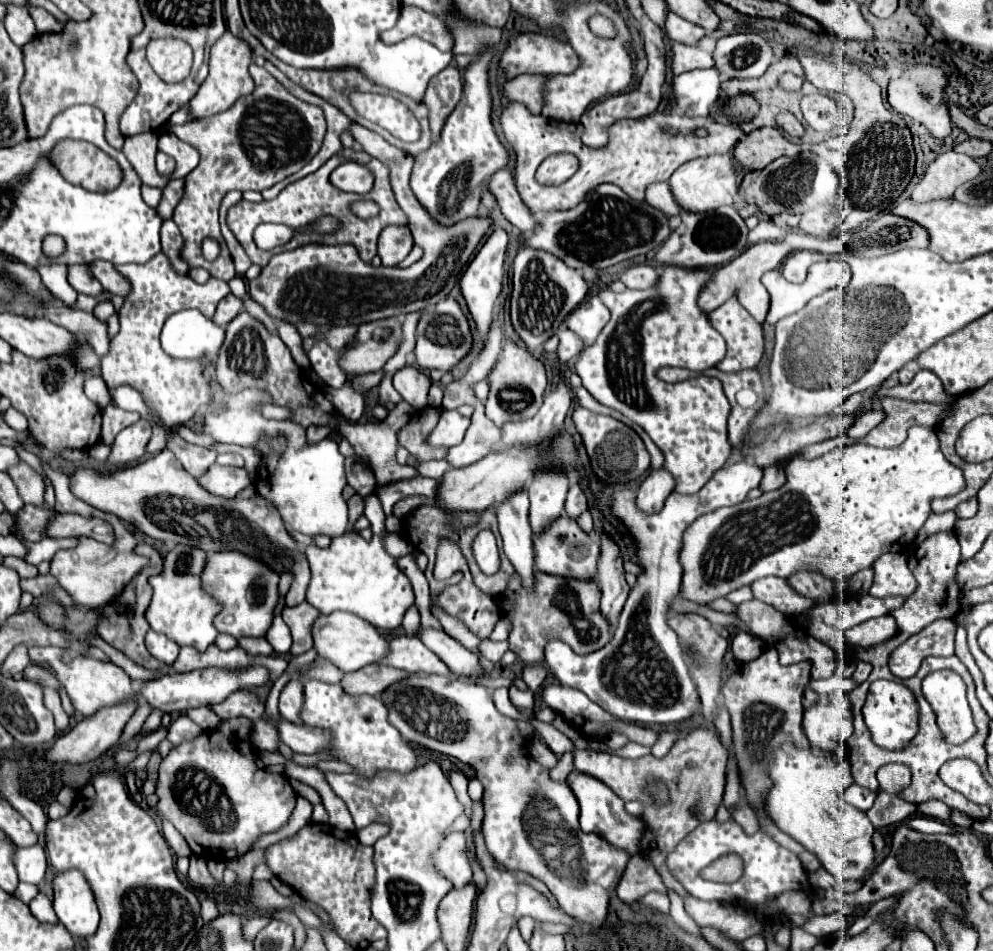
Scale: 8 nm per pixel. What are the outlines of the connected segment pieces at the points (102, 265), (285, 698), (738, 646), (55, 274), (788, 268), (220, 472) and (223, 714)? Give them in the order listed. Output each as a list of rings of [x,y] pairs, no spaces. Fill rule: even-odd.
[[[94,261],[90,265],[90,271],[94,273],[94,277],[102,283],[102,287],[110,293],[120,295],[122,299],[126,297],[126,293],[130,293],[130,285],[126,285],[126,281],[122,281],[122,277],[118,277],[118,271],[114,269],[112,263],[106,261]]]
[[[292,677],[290,683],[282,689],[280,693],[280,713],[286,721],[290,723],[302,723],[300,719],[300,711],[302,711],[302,701],[304,701],[304,693],[302,693],[302,681],[298,677]]]
[[[738,631],[732,639],[732,653],[740,663],[754,661],[762,653],[762,641],[758,637],[750,637],[744,631]]]
[[[46,265],[46,267],[38,267],[38,273],[42,277],[42,283],[54,293],[54,297],[58,297],[62,303],[72,305],[76,301],[76,291],[72,289],[72,285],[68,283],[66,277],[66,265]]]
[[[796,251],[790,257],[786,257],[784,265],[782,265],[782,273],[788,281],[802,281],[802,277],[798,275],[806,275],[808,271],[808,259],[828,259],[828,255],[822,253],[814,253],[814,251]]]
[[[210,465],[210,469],[198,479],[198,483],[218,497],[236,497],[238,491],[250,485],[250,477],[246,469],[240,467],[224,467],[224,465]]]
[[[248,691],[232,693],[230,697],[226,697],[226,701],[218,703],[218,705],[210,705],[208,709],[212,709],[220,719],[230,719],[230,717],[242,715],[252,721],[258,721],[260,715],[264,713],[264,705],[258,703],[256,695],[252,695]]]

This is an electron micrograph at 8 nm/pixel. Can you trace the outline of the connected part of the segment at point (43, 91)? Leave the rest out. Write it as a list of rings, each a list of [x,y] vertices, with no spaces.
[[[108,7],[96,13],[84,23],[68,23],[66,33],[42,33],[22,47],[22,53],[26,51],[26,73],[20,85],[20,101],[28,137],[42,137],[52,117],[66,107],[88,103],[102,109],[106,117],[106,141],[114,149],[122,149],[124,137],[118,129],[118,119],[138,89],[138,79],[126,63],[130,37],[136,29],[114,25],[114,19],[104,21],[106,15],[100,13],[110,13]]]

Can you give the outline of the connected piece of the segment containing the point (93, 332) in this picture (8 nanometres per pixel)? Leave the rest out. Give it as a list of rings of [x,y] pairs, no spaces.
[[[48,303],[42,307],[42,315],[56,325],[66,327],[72,333],[78,333],[86,337],[86,341],[94,347],[98,357],[104,357],[110,349],[110,335],[108,335],[108,325],[100,319],[96,319],[92,313],[86,311],[76,311],[76,309],[66,309],[62,303]]]

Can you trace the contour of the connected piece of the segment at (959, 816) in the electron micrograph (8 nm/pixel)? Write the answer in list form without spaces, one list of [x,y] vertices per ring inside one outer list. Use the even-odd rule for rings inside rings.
[[[950,809],[950,823],[952,823],[952,825],[962,827],[962,829],[970,829],[972,821],[974,821],[974,819],[972,819],[970,815],[966,815],[966,813],[958,811],[958,809]]]

